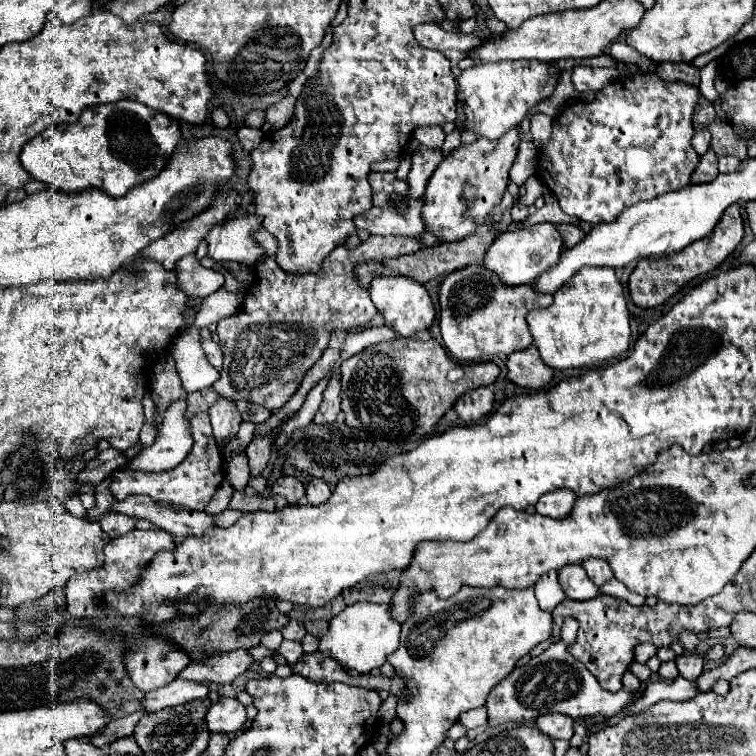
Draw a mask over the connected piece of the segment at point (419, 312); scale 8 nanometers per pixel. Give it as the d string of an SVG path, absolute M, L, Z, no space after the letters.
M376 277L370 283L370 297L376 305L376 309L384 315L386 325L398 333L400 337L414 337L418 331L428 331L430 325L436 319L436 309L434 303L428 295L428 291L424 289L422 283L406 279L406 277Z

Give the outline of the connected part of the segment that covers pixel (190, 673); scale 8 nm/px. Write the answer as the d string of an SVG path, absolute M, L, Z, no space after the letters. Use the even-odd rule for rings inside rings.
M236 649L230 653L218 653L206 661L192 661L178 677L200 681L200 683L232 683L254 663L252 655L246 649Z

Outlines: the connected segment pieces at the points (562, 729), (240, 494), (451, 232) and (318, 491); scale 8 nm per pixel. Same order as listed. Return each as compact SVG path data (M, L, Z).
M546 713L536 719L536 727L540 727L542 733L546 733L550 739L566 739L574 735L574 719L562 713Z
M246 487L242 491L234 491L232 495L232 501L228 505L230 509L238 509L242 513L248 513L248 511L274 511L276 509L276 501L272 497L266 497L266 495L260 495L256 493L254 489Z
M512 131L504 133L504 137L496 141L478 137L476 143L460 145L450 157L446 157L432 173L424 193L422 219L426 231L442 243L462 241L472 235L486 221L486 215L502 201L508 185L508 171L514 163L522 137L522 133Z
M310 479L306 483L306 503L310 505L320 505L332 495L332 485L328 485L324 479Z

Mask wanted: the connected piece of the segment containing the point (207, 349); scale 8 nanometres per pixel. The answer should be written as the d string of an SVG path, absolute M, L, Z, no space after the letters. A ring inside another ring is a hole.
M202 341L202 345L204 345L204 353L206 353L210 365L220 371L222 369L222 351L220 351L220 345L214 343L214 341Z

